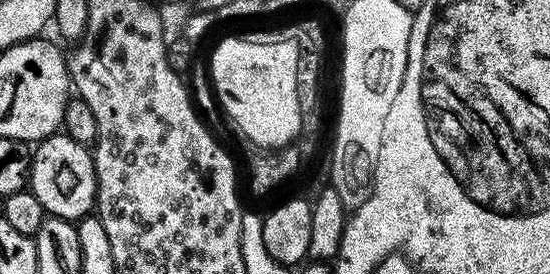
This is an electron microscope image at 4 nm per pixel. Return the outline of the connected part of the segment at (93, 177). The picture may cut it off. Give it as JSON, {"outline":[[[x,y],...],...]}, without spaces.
{"outline":[[[64,133],[48,135],[32,148],[28,186],[33,195],[39,197],[39,205],[43,205],[43,209],[54,220],[80,221],[94,210],[97,202],[97,174],[93,164],[94,158],[94,152],[89,147],[79,145],[71,136]]]}

